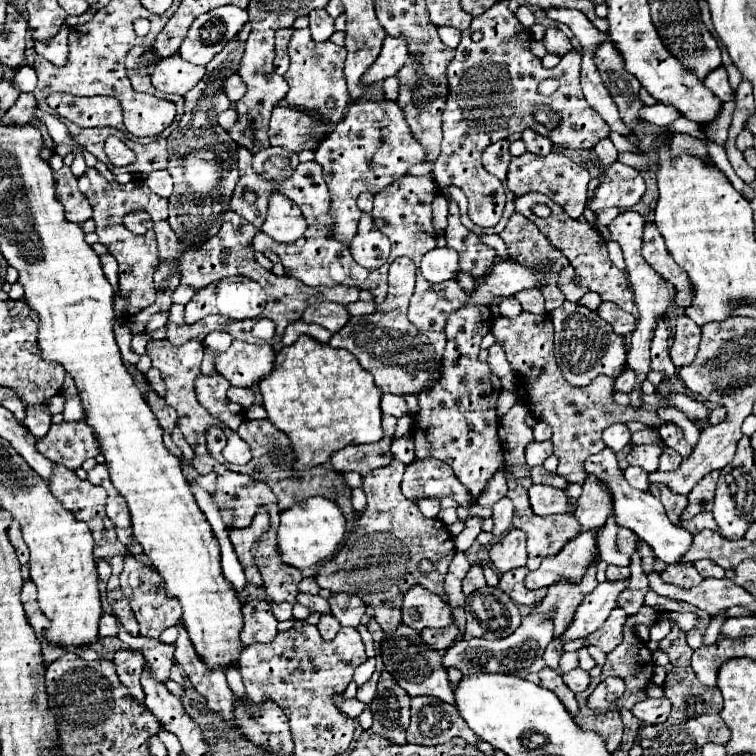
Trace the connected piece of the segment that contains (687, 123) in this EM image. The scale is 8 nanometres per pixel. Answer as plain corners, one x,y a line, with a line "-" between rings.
678,118
676,122
672,122
670,124
670,128
674,130
674,132
684,132
684,134
698,134
698,126
696,126
696,122
692,122
692,120
686,120
686,118

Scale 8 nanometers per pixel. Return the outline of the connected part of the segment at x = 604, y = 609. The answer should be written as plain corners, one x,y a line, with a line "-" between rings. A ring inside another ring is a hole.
628,578
618,582
604,582
594,588
592,594
588,594
582,604
578,606
572,624
562,634
562,640
574,640
574,638
586,638
594,630
598,630
610,612
618,606
618,596
626,590

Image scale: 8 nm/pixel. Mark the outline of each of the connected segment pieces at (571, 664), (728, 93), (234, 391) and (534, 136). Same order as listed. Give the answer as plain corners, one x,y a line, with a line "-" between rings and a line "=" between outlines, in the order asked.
564,652
560,657
560,672
570,672
570,670
574,670
578,666
578,656
576,656
576,652
=
724,66
716,68
714,72
710,72
710,74
704,78
704,86
706,86
716,98
720,98
720,102
734,100
734,90
730,88
728,74
726,74
726,68
724,68
=
230,386
228,390
228,398
236,404
240,404
242,408
248,408
254,402
254,390
252,388
234,388
=
528,128
522,132
522,140
526,142
526,150
534,152
534,154
548,154
554,146
548,136
540,136
538,132
528,130

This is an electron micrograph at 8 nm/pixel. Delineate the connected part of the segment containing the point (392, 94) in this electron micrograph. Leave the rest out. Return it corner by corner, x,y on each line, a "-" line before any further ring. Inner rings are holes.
390,76
390,78
386,78
386,80
384,80
384,94
386,94
386,98
388,98
388,100
396,100
398,86
400,86
398,76

